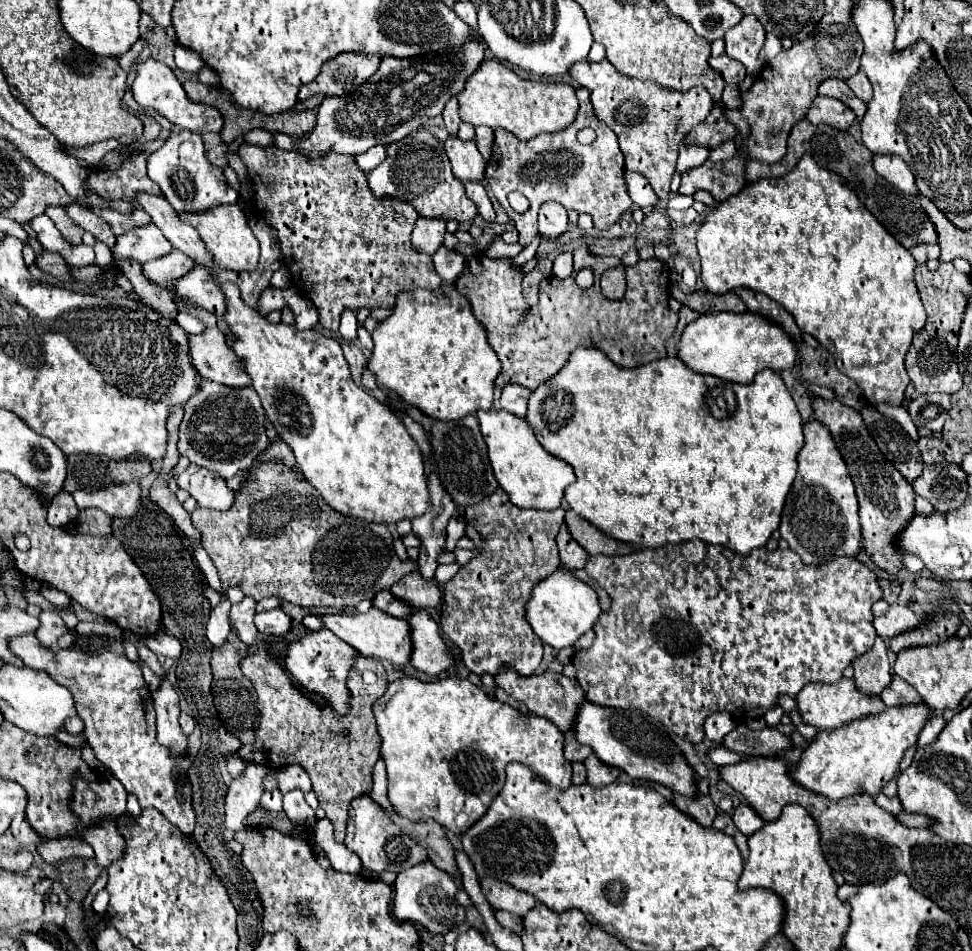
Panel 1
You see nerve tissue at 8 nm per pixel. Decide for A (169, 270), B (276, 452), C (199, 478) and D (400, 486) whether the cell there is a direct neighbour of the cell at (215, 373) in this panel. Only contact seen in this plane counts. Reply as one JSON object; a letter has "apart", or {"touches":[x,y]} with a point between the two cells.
{"A":"apart","B":"apart","C":"apart","D":{"touches":[243,364]}}

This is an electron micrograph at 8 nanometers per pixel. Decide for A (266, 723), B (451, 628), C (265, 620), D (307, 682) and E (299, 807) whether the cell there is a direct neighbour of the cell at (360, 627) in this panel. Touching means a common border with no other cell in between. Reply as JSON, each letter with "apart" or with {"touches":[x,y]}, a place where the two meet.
{"A":{"touches":[370,656]},"B":"apart","C":"apart","D":{"touches":[342,640]},"E":"apart"}

